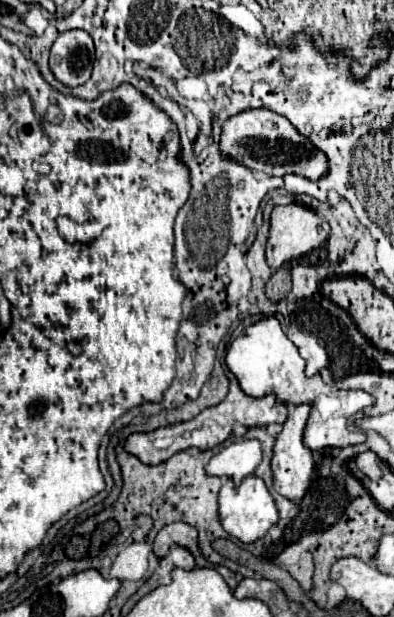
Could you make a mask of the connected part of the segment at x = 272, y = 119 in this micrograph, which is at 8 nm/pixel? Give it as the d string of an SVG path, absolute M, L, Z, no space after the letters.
M248 109L232 115L222 125L220 153L224 159L236 161L252 171L264 171L274 177L284 177L288 173L298 173L308 179L320 179L326 171L326 159L310 139L302 137L286 117L268 109Z

